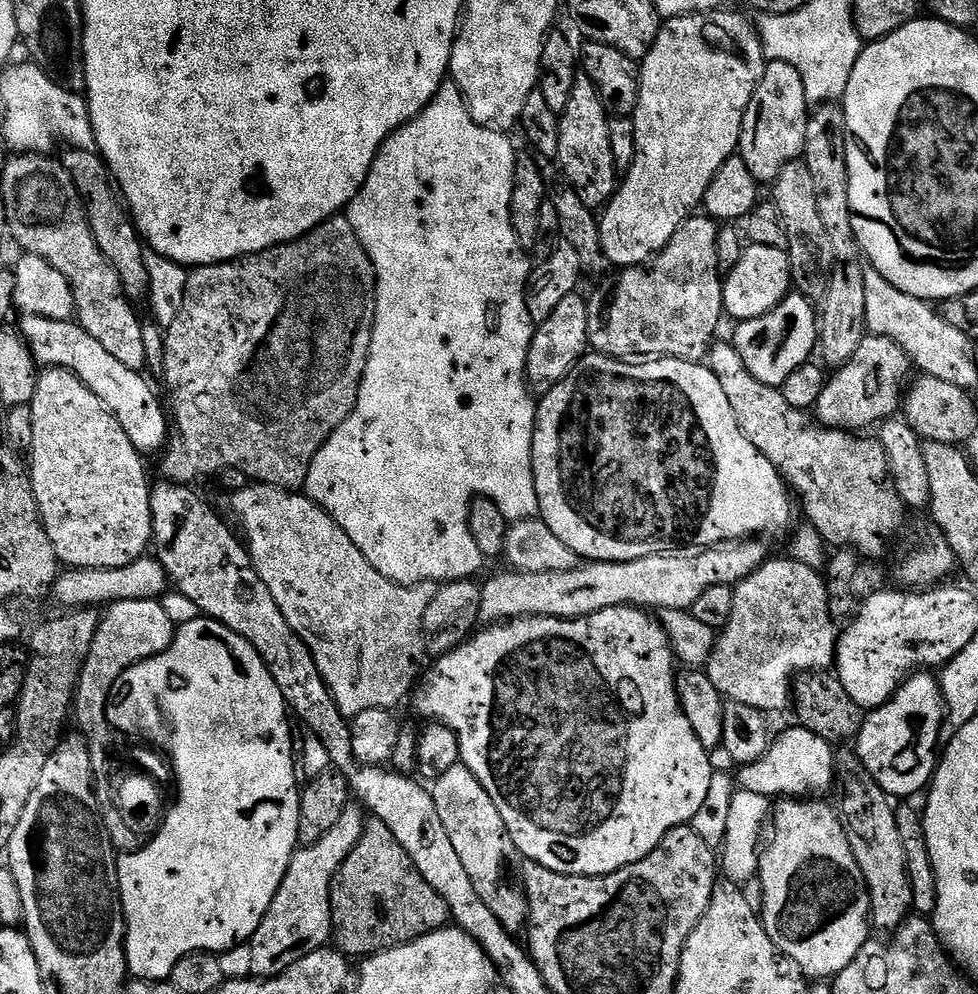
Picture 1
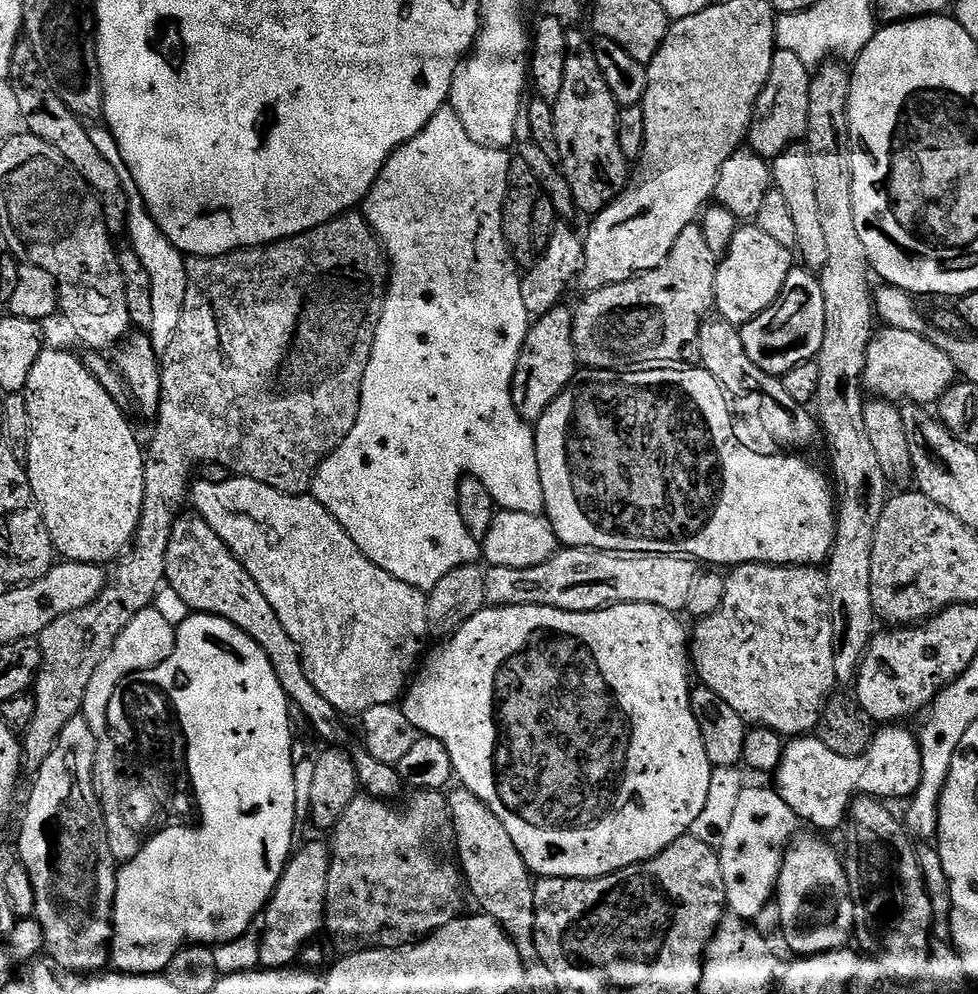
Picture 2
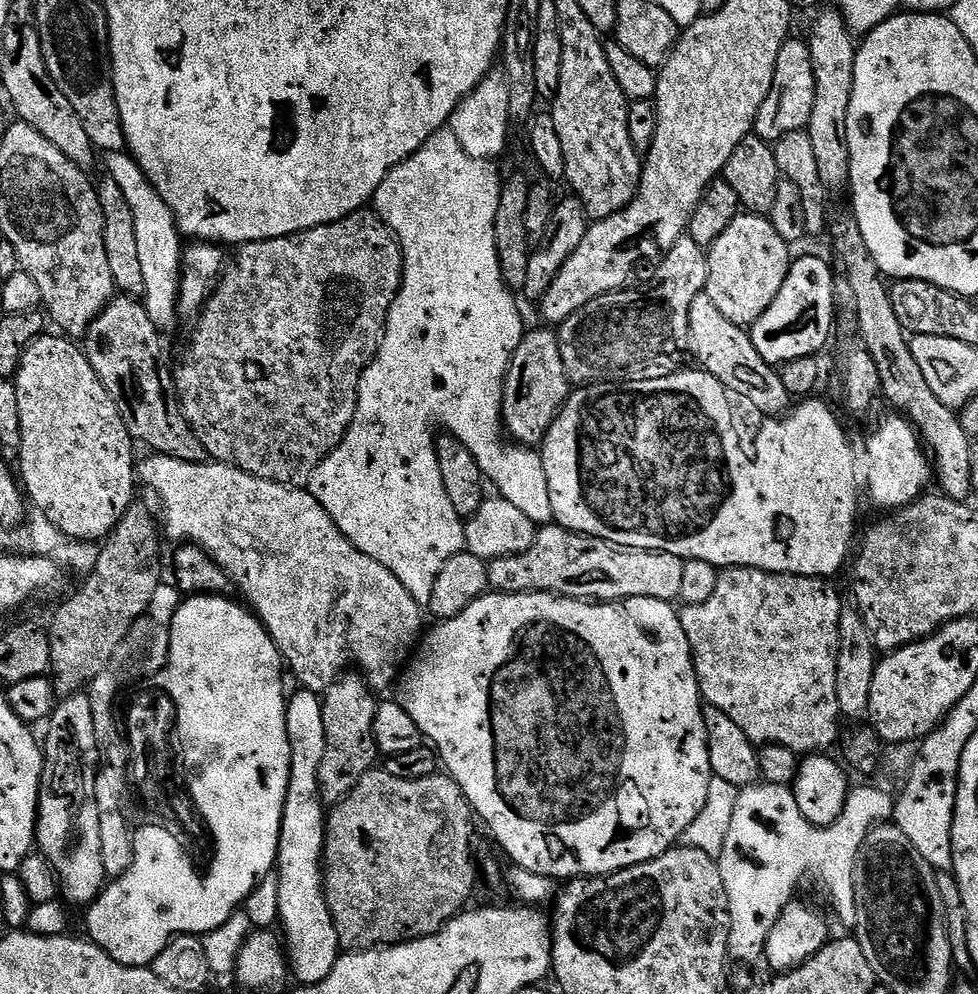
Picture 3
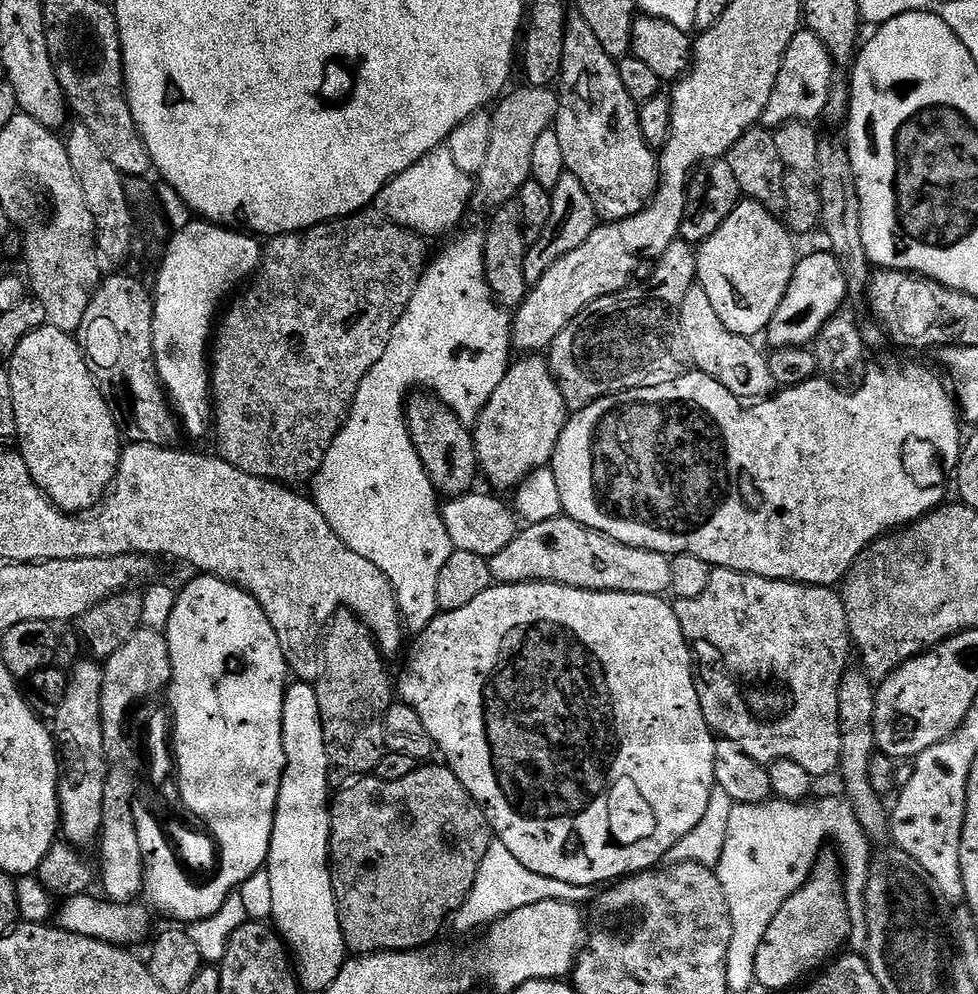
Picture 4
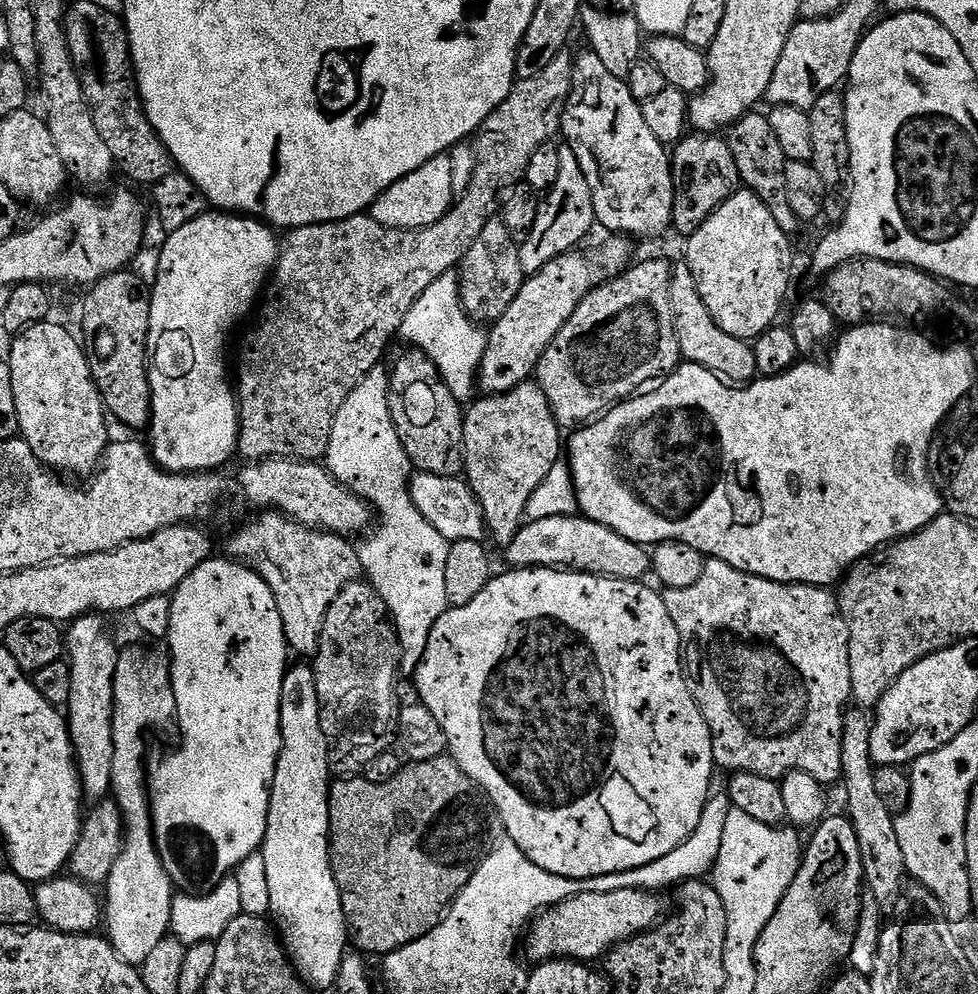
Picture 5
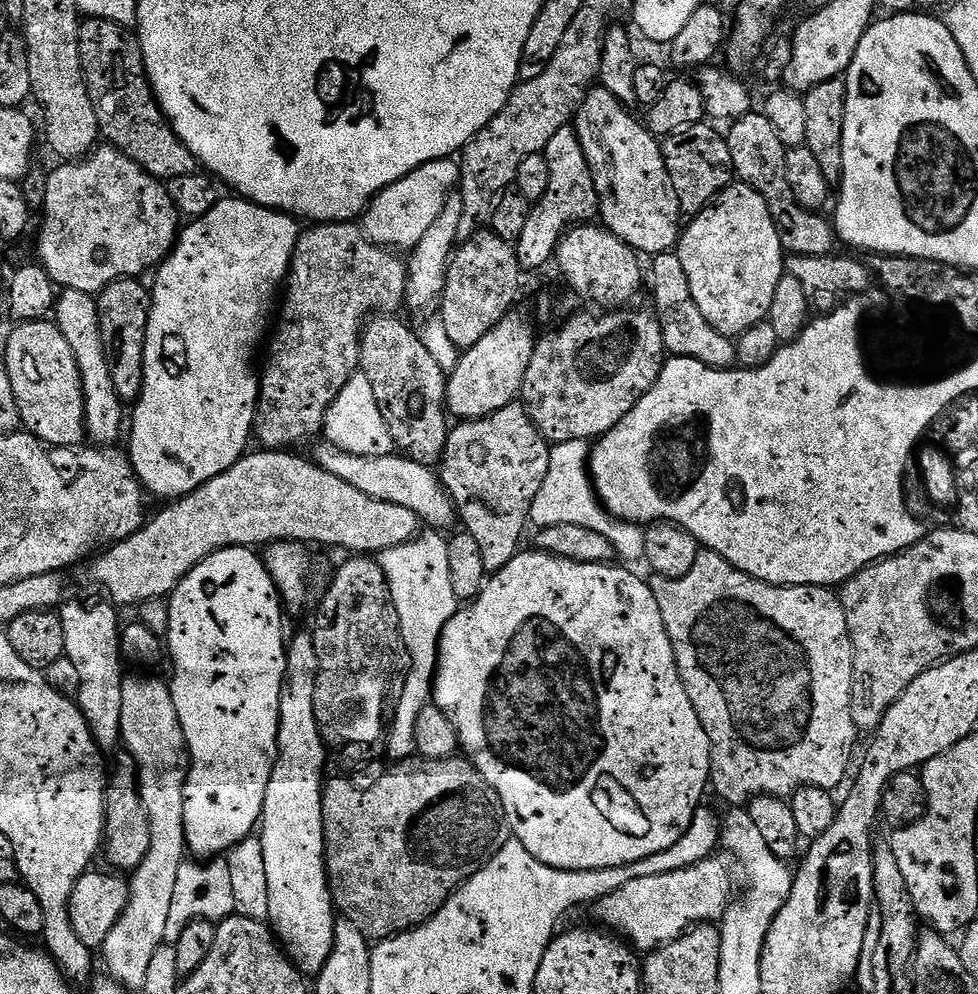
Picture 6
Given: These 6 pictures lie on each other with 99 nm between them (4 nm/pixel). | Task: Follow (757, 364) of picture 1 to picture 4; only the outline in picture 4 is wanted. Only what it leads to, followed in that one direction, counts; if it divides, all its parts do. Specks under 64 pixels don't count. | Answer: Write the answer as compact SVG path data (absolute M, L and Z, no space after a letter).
M827 251L824 252L816 252L813 256L801 255L797 259L786 298L778 302L778 310L774 310L774 318L770 318L766 329L769 349L811 345L825 322L841 311L840 303L846 297L844 269L841 261Z

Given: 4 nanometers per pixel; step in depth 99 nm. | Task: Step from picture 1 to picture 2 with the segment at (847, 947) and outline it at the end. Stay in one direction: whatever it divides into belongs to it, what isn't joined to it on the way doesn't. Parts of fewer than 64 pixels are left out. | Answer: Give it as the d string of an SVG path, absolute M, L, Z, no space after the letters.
M802 836L784 854L774 893L774 908L780 911L784 940L797 957L817 956L843 948L856 931L856 899L852 896L841 853L839 856L826 841L816 836Z

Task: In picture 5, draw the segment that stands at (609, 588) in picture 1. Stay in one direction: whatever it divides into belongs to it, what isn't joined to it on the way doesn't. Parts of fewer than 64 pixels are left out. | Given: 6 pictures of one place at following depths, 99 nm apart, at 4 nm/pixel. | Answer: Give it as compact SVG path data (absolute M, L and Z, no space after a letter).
M583 514L528 520L507 544L508 560L513 569L562 568L569 572L585 572L595 576L613 576L616 580L645 579L650 572L650 552L643 544L635 544L622 534L588 519Z

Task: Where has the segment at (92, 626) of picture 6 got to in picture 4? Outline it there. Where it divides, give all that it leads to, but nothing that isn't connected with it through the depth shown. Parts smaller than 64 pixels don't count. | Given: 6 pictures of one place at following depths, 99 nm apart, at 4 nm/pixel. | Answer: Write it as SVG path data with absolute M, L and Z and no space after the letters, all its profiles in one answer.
M95 659L80 660L68 672L66 699L62 702L62 710L58 710L54 721L54 739L60 759L60 781L58 782L58 798L60 799L60 823L62 836L73 846L85 846L97 839L102 826L102 798L104 785L108 782L108 759L104 757L104 739L102 738L102 682L104 669Z

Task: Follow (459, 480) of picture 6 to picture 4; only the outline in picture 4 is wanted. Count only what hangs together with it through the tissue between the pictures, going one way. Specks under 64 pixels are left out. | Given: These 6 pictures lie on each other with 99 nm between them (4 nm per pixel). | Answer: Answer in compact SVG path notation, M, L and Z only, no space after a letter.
M528 354L517 364L509 363L507 374L498 382L498 390L490 394L490 402L486 402L471 429L478 472L488 479L487 487L500 494L511 493L531 472L549 467L569 415L560 385L552 377L552 369L543 355Z

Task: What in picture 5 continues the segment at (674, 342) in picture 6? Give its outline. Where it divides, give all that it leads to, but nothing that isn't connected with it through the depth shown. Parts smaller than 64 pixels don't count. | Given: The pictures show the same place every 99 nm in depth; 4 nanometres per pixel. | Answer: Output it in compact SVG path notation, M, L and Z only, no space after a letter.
M680 262L680 265L677 263L673 267L670 306L674 314L674 330L678 338L680 354L687 363L702 366L713 372L715 376L719 376L721 380L736 386L743 386L757 379L752 344L726 334L726 330L716 325L710 310L706 310L706 302L702 302L698 294L698 282L694 282L694 274L686 262Z

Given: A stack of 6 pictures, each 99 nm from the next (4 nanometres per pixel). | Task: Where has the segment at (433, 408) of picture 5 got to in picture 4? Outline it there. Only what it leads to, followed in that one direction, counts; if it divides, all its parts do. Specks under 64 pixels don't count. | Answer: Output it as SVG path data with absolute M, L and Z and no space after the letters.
M431 394L409 395L404 422L408 425L414 450L418 450L418 458L422 460L424 473L441 497L464 496L477 487L476 443L472 441L469 425L463 424L441 400Z

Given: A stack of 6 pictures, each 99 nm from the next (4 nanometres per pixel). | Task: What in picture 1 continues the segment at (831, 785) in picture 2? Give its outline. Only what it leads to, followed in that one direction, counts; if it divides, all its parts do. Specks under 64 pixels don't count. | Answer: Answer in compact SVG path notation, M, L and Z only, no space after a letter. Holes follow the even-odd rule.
M925 670L909 676L888 703L871 709L863 717L860 734L854 741L854 751L864 770L876 779L889 797L912 798L908 796L923 793L931 785L938 763L938 749L942 744L945 715L940 681L931 671ZM793 726L792 729L788 732L788 753L784 752L776 752L776 748L769 746L766 750L766 754L762 754L762 758L758 758L758 762L754 762L753 764L745 764L743 767L739 769L740 772L740 780L738 776L738 784L741 789L745 792L749 792L750 794L762 794L763 796L767 796L769 798L808 798L813 794L820 794L820 791L824 788L824 776L832 776L834 772L833 764L834 764L834 751L832 752L833 745L829 743L827 740L817 740L813 737L813 734L810 730L806 730L805 728L801 728L799 726Z

